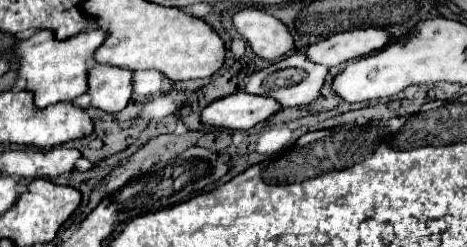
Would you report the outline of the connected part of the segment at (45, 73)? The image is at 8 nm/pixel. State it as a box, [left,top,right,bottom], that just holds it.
[16,27,106,107]

